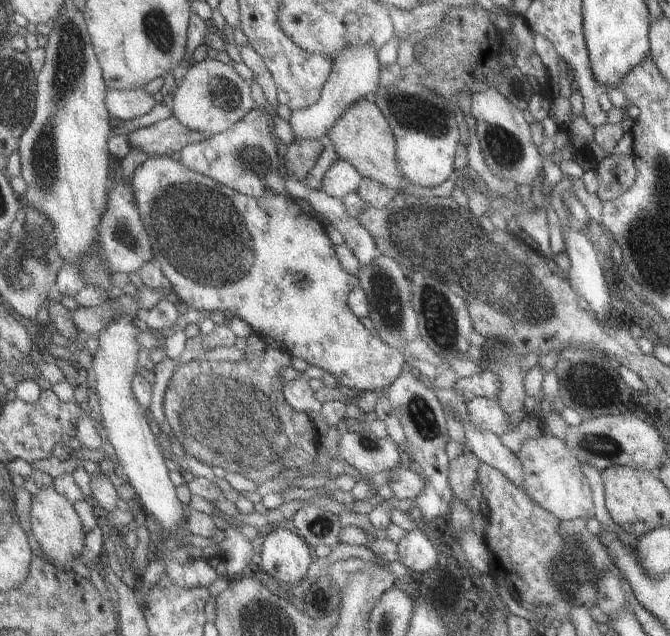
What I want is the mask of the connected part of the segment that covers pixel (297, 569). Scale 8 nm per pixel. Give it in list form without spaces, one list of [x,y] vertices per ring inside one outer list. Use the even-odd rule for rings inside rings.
[[[276,528],[264,540],[258,566],[278,581],[300,588],[302,580],[311,576],[312,564],[315,564],[314,558],[312,558],[312,550],[310,550],[307,540],[288,528]]]

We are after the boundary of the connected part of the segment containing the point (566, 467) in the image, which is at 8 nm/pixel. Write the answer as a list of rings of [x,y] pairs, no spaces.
[[[544,434],[538,438],[528,438],[516,454],[524,472],[522,490],[546,513],[560,521],[588,520],[595,516],[591,487],[584,476],[582,464],[566,449],[563,440]]]

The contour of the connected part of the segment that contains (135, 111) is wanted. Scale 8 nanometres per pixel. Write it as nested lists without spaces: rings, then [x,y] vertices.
[[[109,88],[106,96],[110,114],[114,118],[136,120],[149,113],[152,101],[146,90],[118,90]]]

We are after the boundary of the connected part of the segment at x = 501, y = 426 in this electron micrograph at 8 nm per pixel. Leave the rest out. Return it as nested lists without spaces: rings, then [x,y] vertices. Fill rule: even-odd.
[[[485,397],[474,398],[468,404],[468,421],[475,425],[476,429],[489,431],[502,437],[516,427],[512,427],[507,421],[499,403]]]

